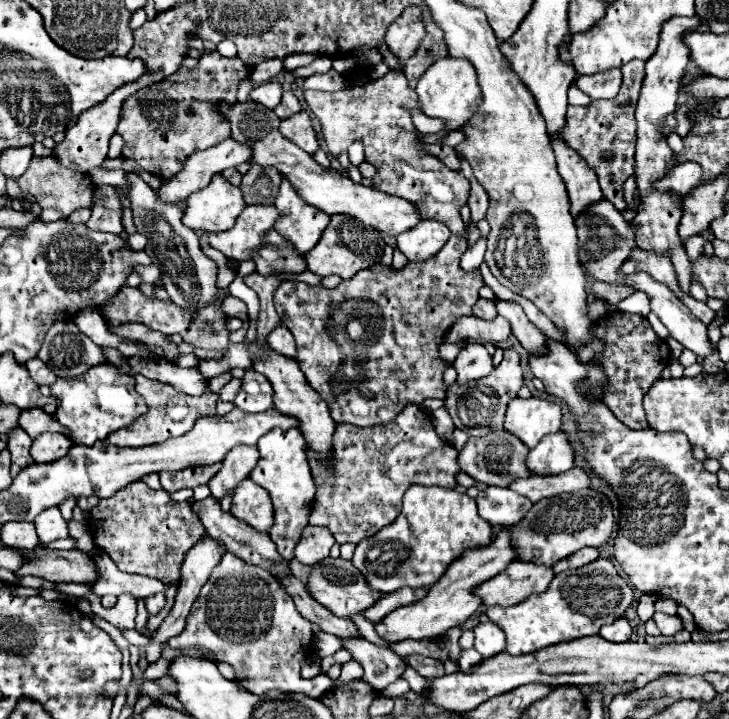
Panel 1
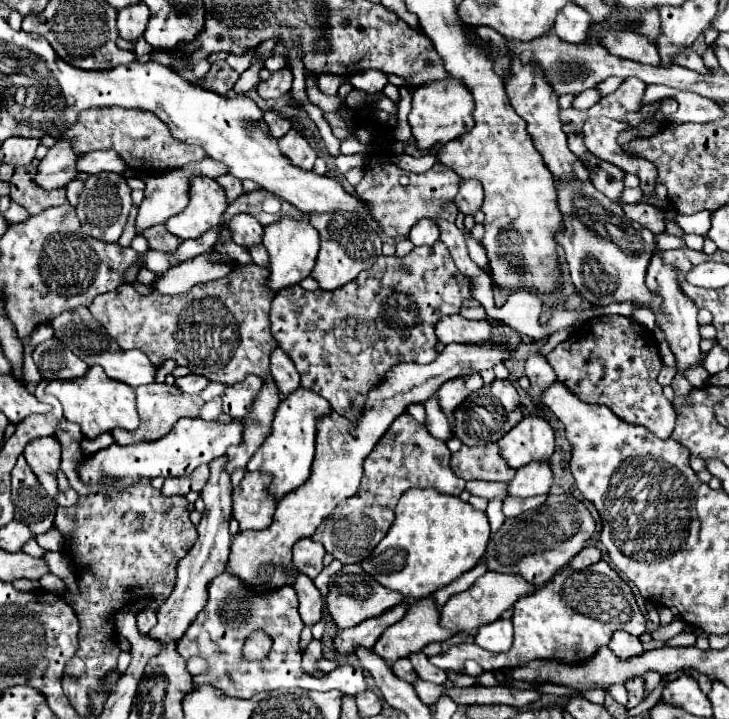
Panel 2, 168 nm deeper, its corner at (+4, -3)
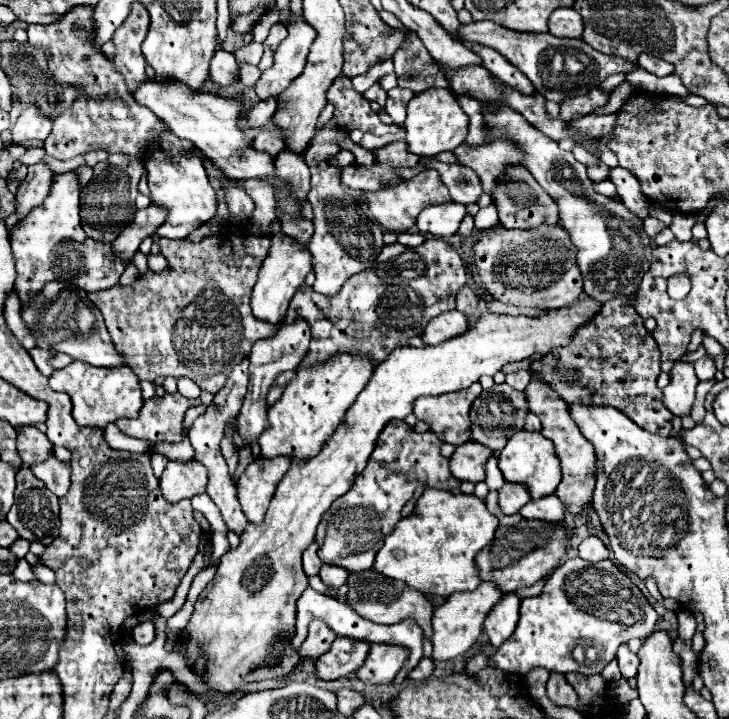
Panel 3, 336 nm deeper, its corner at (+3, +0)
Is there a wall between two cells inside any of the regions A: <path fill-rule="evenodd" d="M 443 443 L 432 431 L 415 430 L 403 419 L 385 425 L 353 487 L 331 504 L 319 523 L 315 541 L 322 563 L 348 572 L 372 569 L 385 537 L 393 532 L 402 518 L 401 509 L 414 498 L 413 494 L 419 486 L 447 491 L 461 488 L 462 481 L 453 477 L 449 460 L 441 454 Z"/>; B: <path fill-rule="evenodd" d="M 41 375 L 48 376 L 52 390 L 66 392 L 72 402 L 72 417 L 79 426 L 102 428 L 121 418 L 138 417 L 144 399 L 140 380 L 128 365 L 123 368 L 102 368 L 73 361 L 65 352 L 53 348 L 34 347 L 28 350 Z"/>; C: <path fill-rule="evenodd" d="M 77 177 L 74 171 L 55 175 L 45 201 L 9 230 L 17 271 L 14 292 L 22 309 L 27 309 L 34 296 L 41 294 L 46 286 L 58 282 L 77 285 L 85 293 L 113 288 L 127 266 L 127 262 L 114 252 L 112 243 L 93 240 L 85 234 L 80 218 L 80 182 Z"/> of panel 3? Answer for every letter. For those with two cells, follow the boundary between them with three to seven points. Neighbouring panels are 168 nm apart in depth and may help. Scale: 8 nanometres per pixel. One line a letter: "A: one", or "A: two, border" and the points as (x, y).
A: one
B: two, border (74, 361), (67, 366), (55, 370), (50, 377)
C: one

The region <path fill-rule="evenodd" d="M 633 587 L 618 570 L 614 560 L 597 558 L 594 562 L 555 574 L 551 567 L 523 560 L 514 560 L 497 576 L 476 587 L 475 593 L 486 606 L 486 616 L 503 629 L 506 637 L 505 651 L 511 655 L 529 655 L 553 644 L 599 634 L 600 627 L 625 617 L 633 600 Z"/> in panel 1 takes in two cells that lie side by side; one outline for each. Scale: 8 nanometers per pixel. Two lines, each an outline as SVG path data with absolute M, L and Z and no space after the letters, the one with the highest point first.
M599 557L580 568L555 574L543 594L533 594L514 606L487 606L485 613L492 623L503 629L505 651L511 655L529 655L553 644L599 634L600 627L625 617L633 600L632 590L614 560Z
M517 559L500 574L477 586L475 593L486 607L514 606L533 594L546 592L554 576L551 567Z

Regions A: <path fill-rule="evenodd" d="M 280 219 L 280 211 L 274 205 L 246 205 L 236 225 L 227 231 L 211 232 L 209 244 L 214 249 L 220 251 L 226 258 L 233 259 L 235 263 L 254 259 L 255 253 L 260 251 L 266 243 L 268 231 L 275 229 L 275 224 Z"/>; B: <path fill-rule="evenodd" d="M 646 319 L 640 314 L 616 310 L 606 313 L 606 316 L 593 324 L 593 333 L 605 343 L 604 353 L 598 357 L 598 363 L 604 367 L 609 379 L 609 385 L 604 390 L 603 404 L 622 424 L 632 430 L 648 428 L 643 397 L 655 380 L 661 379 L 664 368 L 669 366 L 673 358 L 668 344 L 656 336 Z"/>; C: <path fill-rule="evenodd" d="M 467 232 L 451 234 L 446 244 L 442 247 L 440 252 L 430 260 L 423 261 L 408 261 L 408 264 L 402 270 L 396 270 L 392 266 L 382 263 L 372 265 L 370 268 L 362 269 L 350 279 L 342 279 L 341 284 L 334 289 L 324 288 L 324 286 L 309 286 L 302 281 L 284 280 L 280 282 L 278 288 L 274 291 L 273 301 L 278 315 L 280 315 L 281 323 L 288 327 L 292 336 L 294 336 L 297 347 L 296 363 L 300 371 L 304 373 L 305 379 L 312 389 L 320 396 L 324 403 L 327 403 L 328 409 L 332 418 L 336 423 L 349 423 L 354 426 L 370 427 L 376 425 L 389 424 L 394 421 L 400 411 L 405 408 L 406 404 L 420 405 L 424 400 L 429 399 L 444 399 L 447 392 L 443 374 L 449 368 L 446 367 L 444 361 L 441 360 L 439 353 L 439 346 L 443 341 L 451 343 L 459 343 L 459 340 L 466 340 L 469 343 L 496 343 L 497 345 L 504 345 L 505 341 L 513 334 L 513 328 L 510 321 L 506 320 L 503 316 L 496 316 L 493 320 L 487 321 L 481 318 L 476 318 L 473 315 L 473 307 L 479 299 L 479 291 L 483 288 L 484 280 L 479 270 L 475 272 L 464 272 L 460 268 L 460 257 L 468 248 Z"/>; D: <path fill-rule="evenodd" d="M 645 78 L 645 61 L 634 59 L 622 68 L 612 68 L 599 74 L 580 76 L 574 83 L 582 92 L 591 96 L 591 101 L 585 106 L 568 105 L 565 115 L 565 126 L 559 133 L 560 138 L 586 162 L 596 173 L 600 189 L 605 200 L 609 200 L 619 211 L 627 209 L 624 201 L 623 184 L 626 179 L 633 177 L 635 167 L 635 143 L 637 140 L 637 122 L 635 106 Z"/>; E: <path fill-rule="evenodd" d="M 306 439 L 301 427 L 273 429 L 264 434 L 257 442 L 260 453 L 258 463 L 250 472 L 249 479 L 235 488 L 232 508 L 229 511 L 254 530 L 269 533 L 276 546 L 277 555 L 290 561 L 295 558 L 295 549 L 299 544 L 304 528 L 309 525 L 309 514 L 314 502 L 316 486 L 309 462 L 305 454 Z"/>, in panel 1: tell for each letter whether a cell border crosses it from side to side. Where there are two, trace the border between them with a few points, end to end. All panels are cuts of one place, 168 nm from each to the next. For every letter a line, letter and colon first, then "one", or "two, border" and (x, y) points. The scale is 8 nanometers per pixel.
A: one
B: one
C: two, border (472, 315), (462, 315), (445, 332), (444, 340)
D: two, border (621, 69), (622, 78), (615, 96), (591, 99)
E: two, border (249, 479), (269, 495), (273, 512), (269, 532)

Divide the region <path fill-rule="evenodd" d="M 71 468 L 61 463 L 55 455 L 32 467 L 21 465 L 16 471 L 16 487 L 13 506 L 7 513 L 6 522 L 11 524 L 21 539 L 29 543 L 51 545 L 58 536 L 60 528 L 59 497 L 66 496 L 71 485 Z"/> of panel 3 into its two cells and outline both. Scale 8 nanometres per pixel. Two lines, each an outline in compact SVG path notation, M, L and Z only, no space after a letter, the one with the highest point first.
M55 455L31 467L35 477L57 497L66 496L71 485L69 464L61 463Z
M21 465L16 471L14 501L13 506L7 513L6 522L11 524L11 527L14 528L21 539L25 539L29 543L38 542L51 545L58 536L60 528L59 515L59 497L49 491L45 487L45 483L34 476L30 466Z

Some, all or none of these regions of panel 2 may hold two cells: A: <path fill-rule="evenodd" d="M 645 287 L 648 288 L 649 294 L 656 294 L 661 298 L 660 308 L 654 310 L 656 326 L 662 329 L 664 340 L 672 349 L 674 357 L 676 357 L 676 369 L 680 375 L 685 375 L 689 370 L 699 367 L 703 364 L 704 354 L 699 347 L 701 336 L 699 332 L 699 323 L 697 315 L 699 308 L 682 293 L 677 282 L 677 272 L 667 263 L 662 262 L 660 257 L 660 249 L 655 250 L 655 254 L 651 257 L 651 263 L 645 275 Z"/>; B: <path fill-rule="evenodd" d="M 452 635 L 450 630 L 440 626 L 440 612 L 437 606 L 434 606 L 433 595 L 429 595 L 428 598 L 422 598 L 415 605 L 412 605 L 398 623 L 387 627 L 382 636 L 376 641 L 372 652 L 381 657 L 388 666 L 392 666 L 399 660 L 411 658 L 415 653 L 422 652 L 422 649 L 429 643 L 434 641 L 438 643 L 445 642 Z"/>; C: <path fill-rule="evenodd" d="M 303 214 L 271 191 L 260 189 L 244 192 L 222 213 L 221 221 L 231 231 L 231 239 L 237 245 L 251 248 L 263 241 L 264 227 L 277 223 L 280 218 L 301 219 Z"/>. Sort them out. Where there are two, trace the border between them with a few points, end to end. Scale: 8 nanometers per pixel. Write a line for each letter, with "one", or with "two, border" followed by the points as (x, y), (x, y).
A: one
B: one
C: two, border (227, 223), (234, 214), (244, 211), (264, 226)

